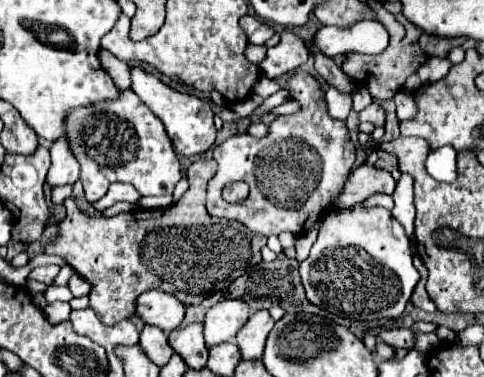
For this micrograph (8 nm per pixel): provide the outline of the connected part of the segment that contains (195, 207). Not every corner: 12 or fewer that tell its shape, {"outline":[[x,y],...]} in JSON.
{"outline":[[217,163],[167,209],[105,219],[72,197],[43,251],[91,283],[105,325],[149,289],[195,305],[267,237],[207,213]]}

